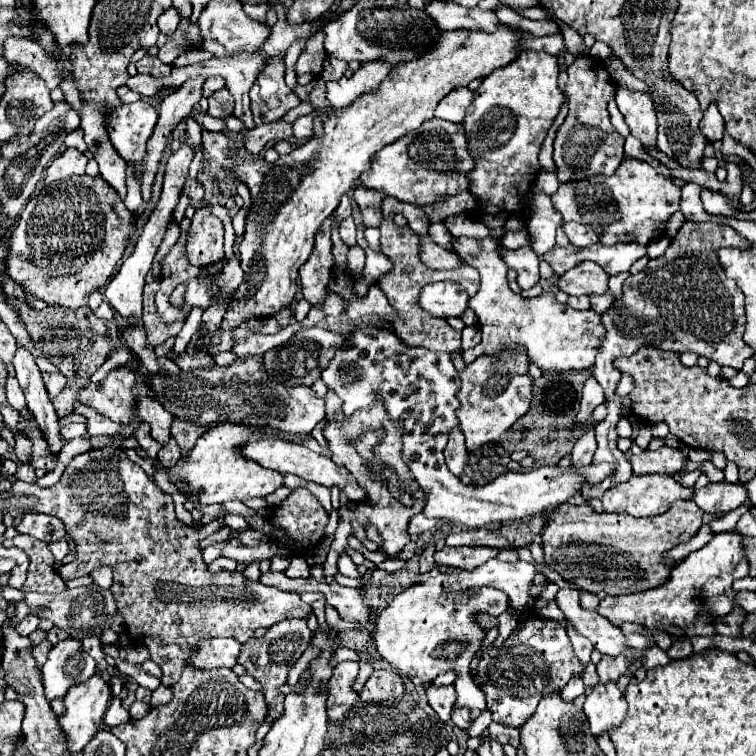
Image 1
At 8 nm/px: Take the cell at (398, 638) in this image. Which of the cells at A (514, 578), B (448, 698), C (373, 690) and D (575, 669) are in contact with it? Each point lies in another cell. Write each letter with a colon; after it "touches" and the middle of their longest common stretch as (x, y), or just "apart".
A: touches (474, 588)
B: touches (456, 694)
C: touches (397, 672)
D: touches (478, 689)

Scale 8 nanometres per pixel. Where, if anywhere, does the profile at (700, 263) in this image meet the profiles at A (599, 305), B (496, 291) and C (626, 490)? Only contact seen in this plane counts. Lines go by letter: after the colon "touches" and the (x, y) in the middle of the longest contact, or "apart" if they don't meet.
A: touches (608, 308)
B: touches (599, 342)
C: touches (608, 489)

